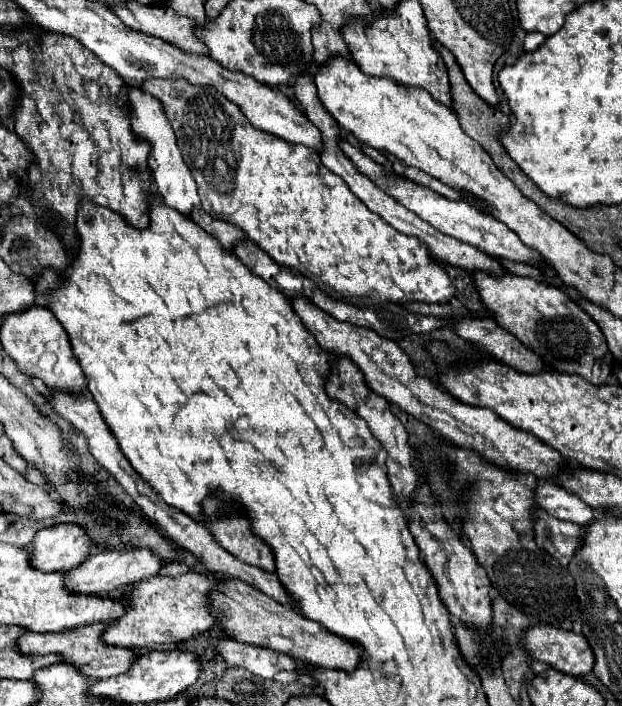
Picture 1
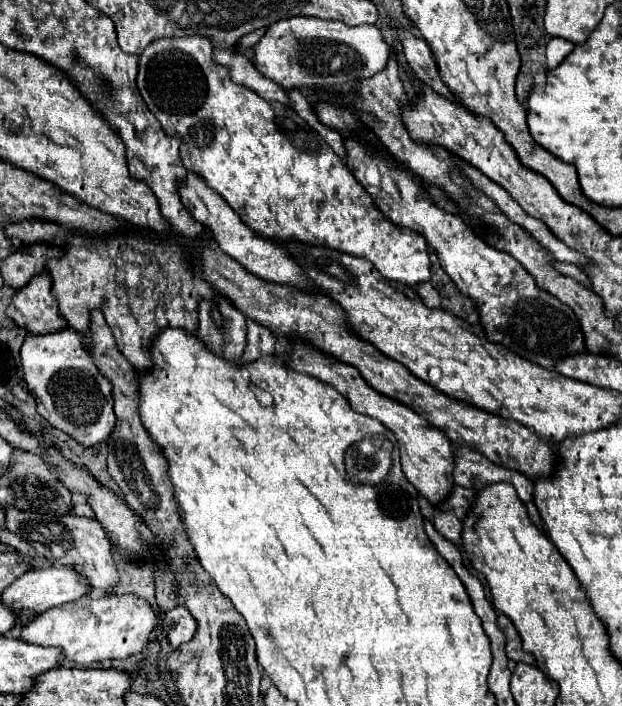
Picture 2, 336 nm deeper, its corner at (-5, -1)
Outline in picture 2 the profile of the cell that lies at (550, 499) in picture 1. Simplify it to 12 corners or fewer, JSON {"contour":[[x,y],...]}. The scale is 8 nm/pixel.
{"contour":[[456,446],[456,484],[482,490],[514,482],[524,504],[534,484],[524,474],[496,466],[470,448]]}

